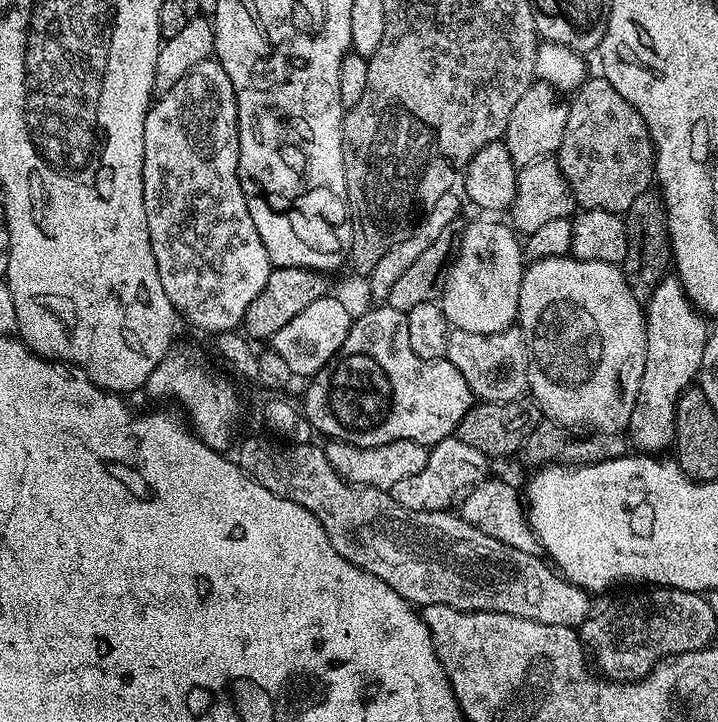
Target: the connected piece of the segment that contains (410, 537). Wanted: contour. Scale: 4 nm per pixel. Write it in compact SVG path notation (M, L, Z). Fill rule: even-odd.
M256 436L241 446L240 456L238 455L241 470L266 486L266 490L298 502L298 506L314 513L322 522L334 550L338 550L338 554L342 554L346 562L382 578L382 582L386 582L390 590L394 590L409 604L441 604L463 612L501 612L567 628L576 628L588 619L589 593L564 579L559 571L550 567L543 559L540 561L538 557L531 556L531 551L506 546L501 540L496 540L466 522L455 511L408 512L398 506L398 502L394 502L391 491L353 486L332 467L325 449L316 448L315 443L290 444L276 438L268 440Z

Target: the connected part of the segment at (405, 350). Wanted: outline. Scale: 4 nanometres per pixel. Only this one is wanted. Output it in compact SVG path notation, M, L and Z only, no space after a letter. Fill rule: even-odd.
M376 306L380 308L372 308L369 312L364 312L361 316L357 315L353 319L350 326L350 334L346 334L346 342L342 342L342 346L338 350L336 359L329 362L328 367L307 381L308 389L304 392L304 404L302 403L302 414L312 423L313 429L317 433L320 432L332 442L342 444L353 444L356 448L377 448L378 446L386 446L395 440L413 440L425 446L437 444L440 440L445 440L456 431L456 427L462 422L464 415L471 410L474 403L474 397L470 386L466 382L466 378L462 378L462 374L458 374L458 370L448 359L443 360L423 360L418 358L418 354L414 354L414 350L410 350L410 338L406 334L406 326L408 325L407 315L398 310L387 306ZM384 380L388 383L388 412L384 412Z

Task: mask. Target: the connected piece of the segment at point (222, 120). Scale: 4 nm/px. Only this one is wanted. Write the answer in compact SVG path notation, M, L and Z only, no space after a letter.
M209 58L190 69L186 78L182 78L182 82L178 82L178 86L174 86L174 90L159 97L148 109L146 130L144 131L142 182L144 183L144 201L146 202L146 222L150 230L150 246L154 250L154 262L158 262L158 278L162 278L162 290L166 290L166 298L170 298L170 302L183 319L185 316L194 327L201 328L202 331L210 332L210 334L231 332L243 325L244 315L250 302L254 302L254 298L258 298L258 294L262 294L262 286L266 286L274 267L268 257L266 246L262 246L262 238L258 238L254 218L250 218L250 210L246 206L246 198L242 194L237 170L238 106L236 105L234 86L230 82L226 70L222 70L222 66L217 64L215 59Z

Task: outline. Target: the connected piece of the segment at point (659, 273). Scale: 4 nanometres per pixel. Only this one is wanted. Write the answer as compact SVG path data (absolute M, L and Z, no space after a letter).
M649 190L634 198L634 206L623 213L626 226L626 258L622 271L634 298L647 301L648 295L660 285L660 281L670 272L673 259L672 246L668 239L668 215L664 209L664 198L659 191Z

